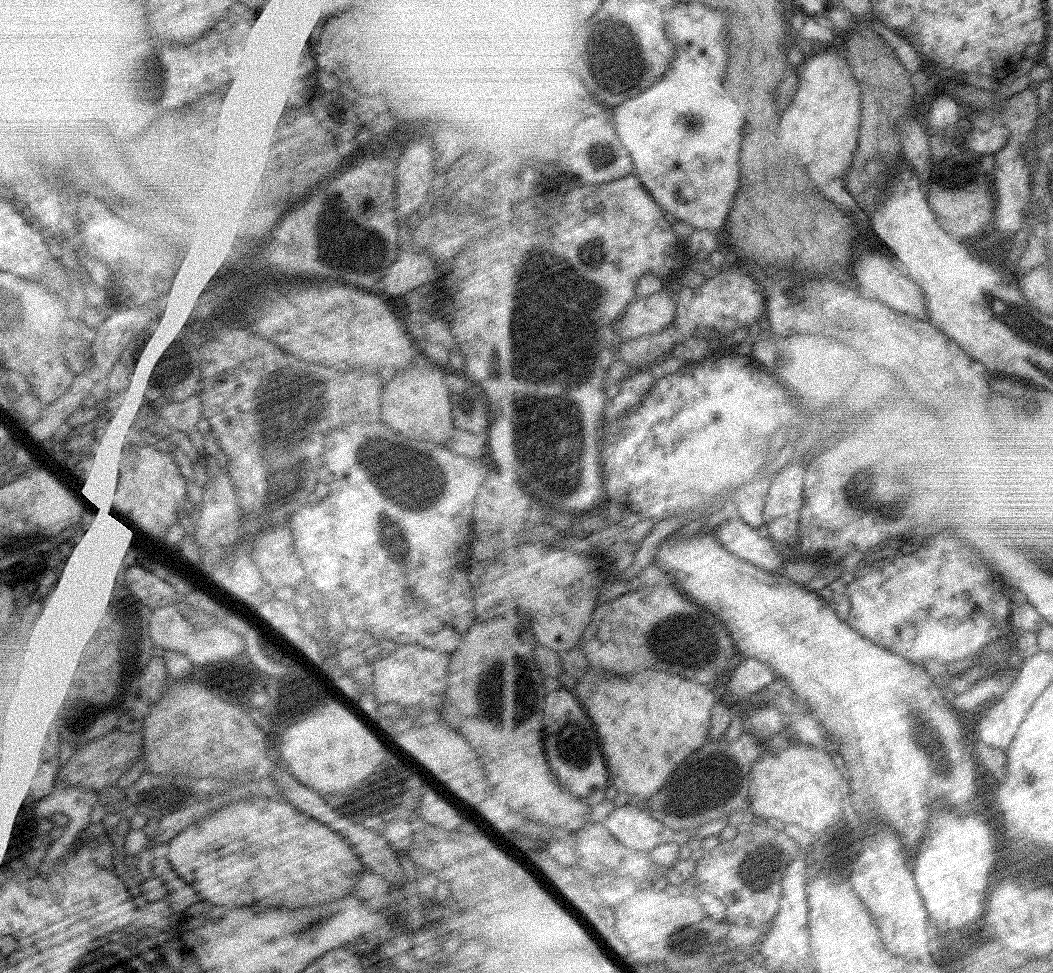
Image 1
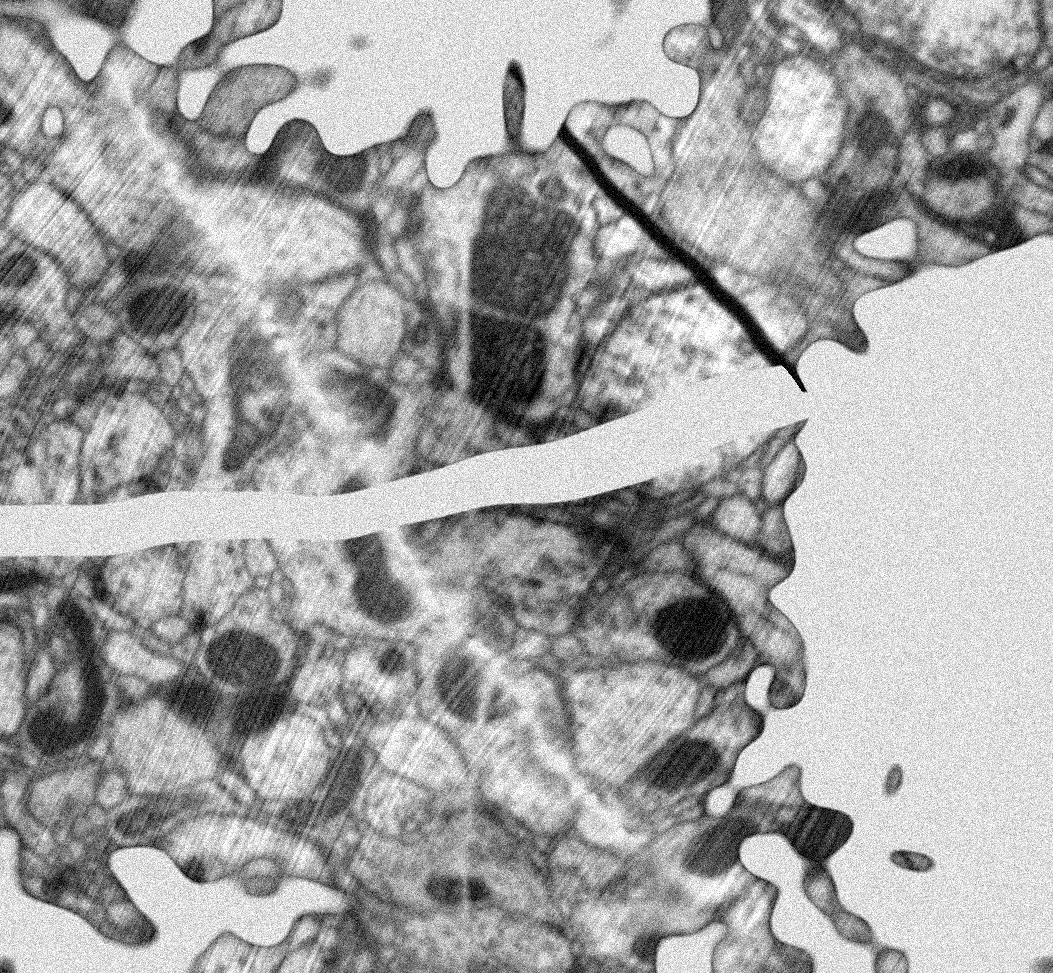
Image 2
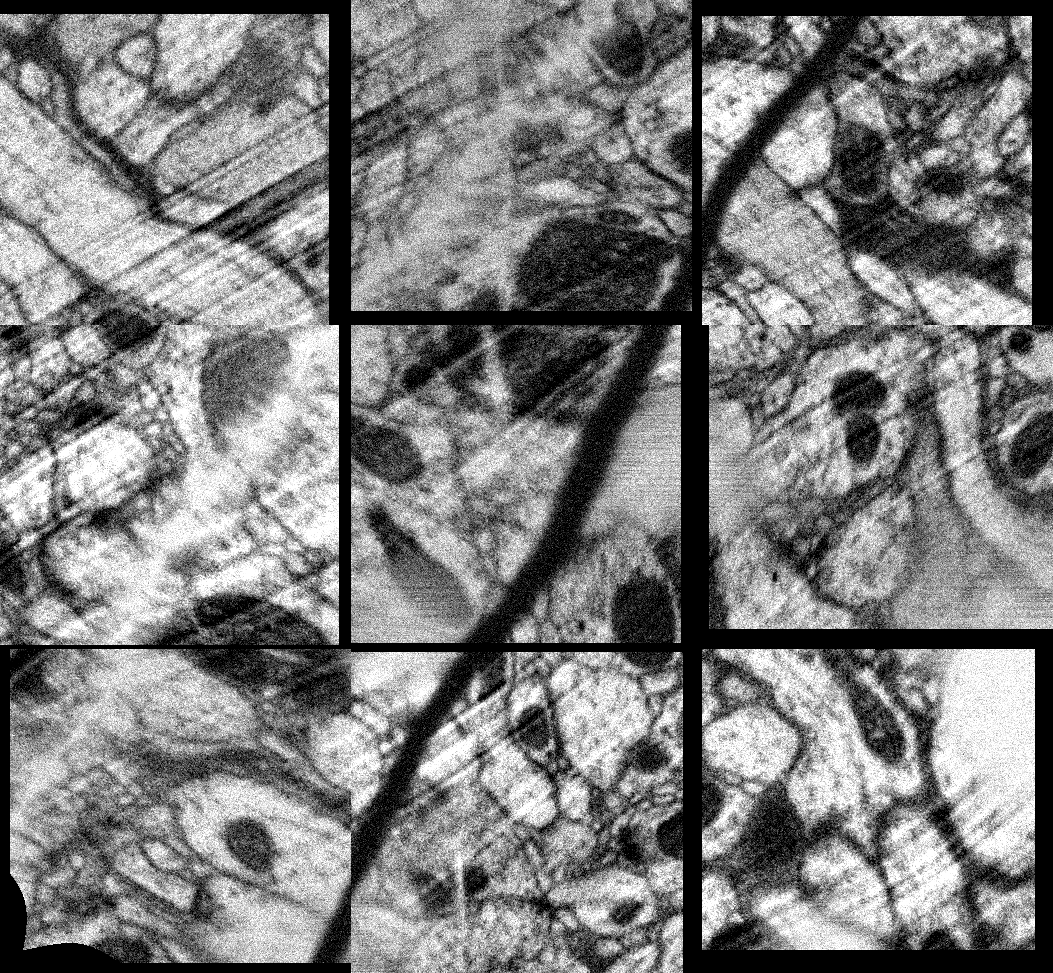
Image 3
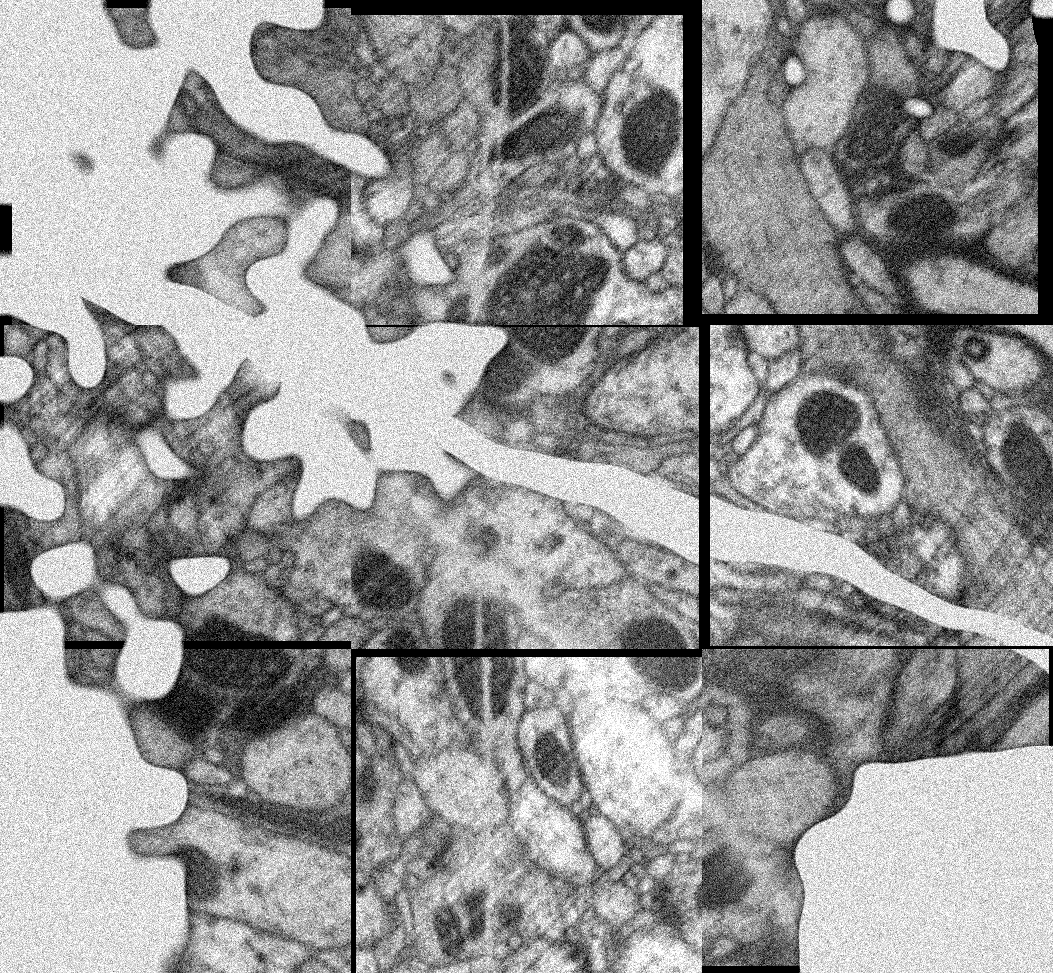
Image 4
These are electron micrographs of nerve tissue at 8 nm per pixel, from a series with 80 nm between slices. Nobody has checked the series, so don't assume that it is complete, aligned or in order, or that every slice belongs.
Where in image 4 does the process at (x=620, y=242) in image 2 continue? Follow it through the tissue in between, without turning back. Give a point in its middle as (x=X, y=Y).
(x=645, y=258)

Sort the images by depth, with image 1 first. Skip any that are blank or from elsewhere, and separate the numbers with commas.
1, 2, 3, 4

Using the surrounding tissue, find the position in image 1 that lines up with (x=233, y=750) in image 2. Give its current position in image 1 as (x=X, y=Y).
(x=275, y=732)

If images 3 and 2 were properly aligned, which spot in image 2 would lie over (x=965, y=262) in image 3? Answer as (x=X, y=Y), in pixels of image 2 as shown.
(x=987, y=242)

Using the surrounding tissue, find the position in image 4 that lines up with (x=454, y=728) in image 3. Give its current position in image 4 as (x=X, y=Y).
(x=470, y=757)

